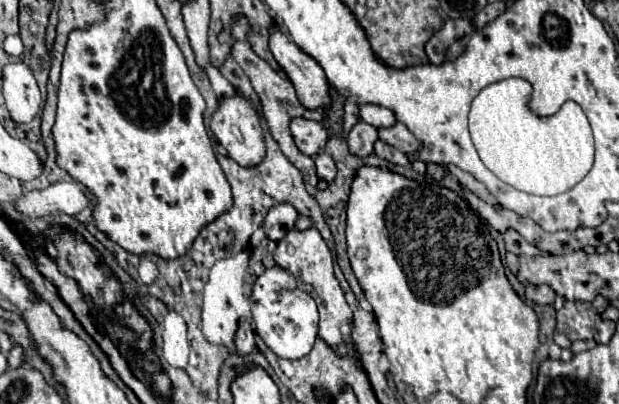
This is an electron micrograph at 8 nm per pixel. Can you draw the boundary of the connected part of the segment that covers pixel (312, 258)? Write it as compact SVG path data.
M308 229L308 231L288 231L286 237L282 241L278 241L276 251L274 251L274 259L278 265L286 267L288 271L292 271L292 275L298 279L298 287L302 291L306 291L308 295L312 295L312 299L318 305L318 313L320 313L320 329L318 329L318 337L324 339L328 345L336 347L340 355L350 353L358 359L358 353L354 349L354 345L350 341L346 341L346 337L342 335L340 327L342 325L350 325L352 321L352 311L344 299L344 291L340 289L338 279L334 277L334 269L332 269L332 255L324 243L324 239L320 237L320 233L316 229Z

